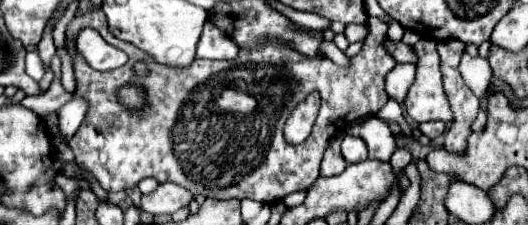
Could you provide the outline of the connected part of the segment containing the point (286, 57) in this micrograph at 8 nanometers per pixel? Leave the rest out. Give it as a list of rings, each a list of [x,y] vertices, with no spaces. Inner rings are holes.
[[[369,17],[371,35],[367,35],[361,51],[351,59],[351,67],[337,67],[333,61],[319,57],[309,59],[289,49],[287,45],[277,45],[273,41],[271,47],[257,45],[251,51],[239,49],[239,57],[233,61],[197,59],[187,69],[157,65],[155,61],[149,61],[149,55],[129,45],[131,57],[123,67],[99,73],[93,71],[93,67],[89,67],[85,59],[77,55],[77,47],[73,45],[73,69],[77,79],[75,95],[87,99],[89,107],[79,131],[69,141],[69,147],[75,153],[77,165],[89,171],[105,191],[125,191],[135,187],[145,177],[157,177],[159,183],[173,181],[193,195],[205,195],[215,199],[253,199],[261,203],[281,201],[289,193],[309,189],[313,185],[313,181],[319,177],[323,151],[329,139],[345,129],[347,115],[353,115],[353,119],[359,117],[355,113],[375,115],[387,103],[389,97],[385,93],[385,77],[397,65],[397,61],[385,51],[387,27],[389,25],[385,21]],[[137,61],[147,63],[149,71],[145,75],[133,71],[133,65]],[[131,81],[143,85],[149,95],[149,107],[141,117],[125,111],[117,103],[117,87]],[[315,89],[321,93],[321,109],[315,127],[305,143],[293,147],[283,139],[283,125],[289,113],[297,107],[297,103]]]

